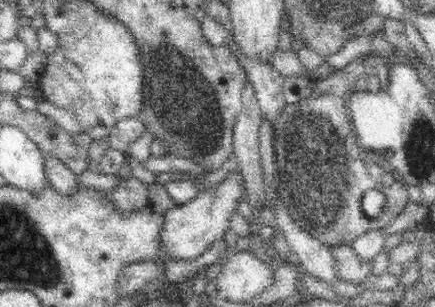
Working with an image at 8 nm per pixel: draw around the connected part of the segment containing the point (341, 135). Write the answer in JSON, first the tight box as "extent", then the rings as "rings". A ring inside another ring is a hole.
{"extent":[273,56,412,248],"rings":[[[375,56],[358,58],[328,79],[313,80],[313,95],[298,104],[287,105],[273,129],[275,157],[281,171],[281,195],[285,204],[295,222],[329,248],[351,246],[361,235],[388,227],[412,203],[407,189],[403,189],[401,201],[394,203],[388,197],[387,210],[379,219],[369,218],[363,212],[362,199],[367,191],[376,189],[386,195],[389,192],[365,165],[366,155],[355,137],[347,107],[357,81],[368,76],[376,77],[380,89],[387,91],[389,68],[385,60]],[[317,129],[323,137],[323,145],[329,147],[317,147]],[[349,139],[353,139],[353,143]]]}

